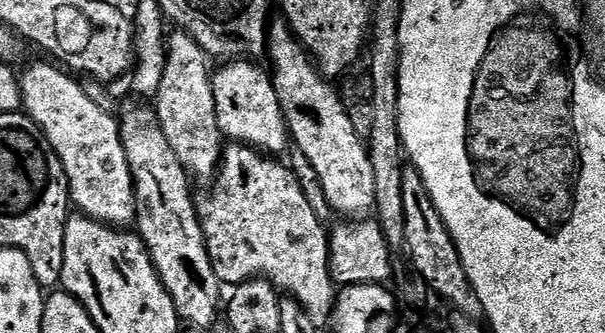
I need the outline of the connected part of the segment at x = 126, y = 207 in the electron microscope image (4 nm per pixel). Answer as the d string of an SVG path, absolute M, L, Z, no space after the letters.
M34 64L26 73L21 73L25 115L37 122L51 150L60 158L73 207L101 224L133 225L138 215L138 196L134 193L119 121L92 102L83 85L69 71L50 64Z

